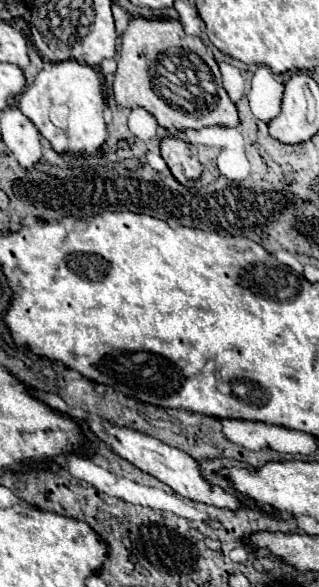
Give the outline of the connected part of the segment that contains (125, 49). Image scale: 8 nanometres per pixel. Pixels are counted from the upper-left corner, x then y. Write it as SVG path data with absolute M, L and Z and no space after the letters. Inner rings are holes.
M132 18L126 32L122 34L122 46L120 46L120 56L118 56L118 70L116 70L116 78L114 78L114 98L118 102L118 106L124 108L146 108L162 128L170 130L172 126L176 130L200 130L204 126L236 126L238 124L238 114L236 114L236 106L232 104L232 100L226 96L226 90L220 86L220 70L218 64L214 62L212 50L206 48L202 44L202 40L198 36L188 36L182 28L182 24L178 20L146 20L146 18ZM172 48L184 48L184 50L192 50L196 52L212 70L212 76L216 76L216 84L220 88L218 92L218 102L216 108L208 110L206 114L200 116L184 116L184 112L180 112L180 108L172 108L162 96L158 96L155 90L154 63L158 59L160 52L168 52Z

